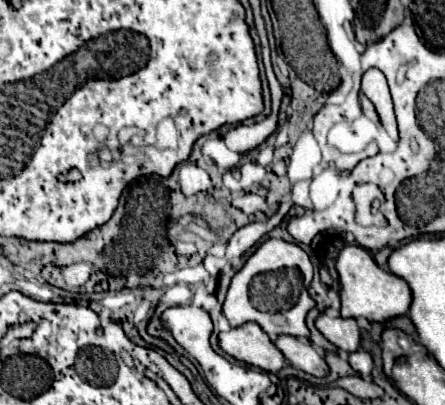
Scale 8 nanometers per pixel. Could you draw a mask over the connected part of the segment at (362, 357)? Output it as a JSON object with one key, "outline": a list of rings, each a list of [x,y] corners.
{"outline":[[[356,350],[350,354],[350,366],[362,376],[362,378],[370,378],[370,372],[372,372],[372,358],[368,352],[364,350]]]}

